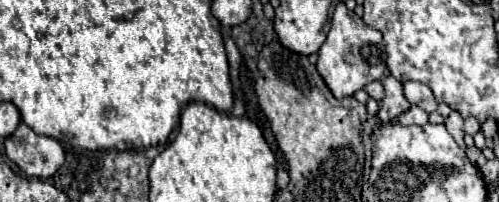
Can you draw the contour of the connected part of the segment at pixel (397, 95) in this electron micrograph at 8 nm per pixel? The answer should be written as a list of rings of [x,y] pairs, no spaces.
[[[392,75],[384,77],[384,79],[382,79],[382,85],[384,85],[386,95],[384,95],[382,103],[380,103],[378,119],[380,119],[382,123],[388,123],[390,119],[394,119],[394,117],[398,117],[400,113],[408,111],[410,103],[408,103],[408,99],[404,97],[402,83],[400,83],[396,77],[392,77]]]

